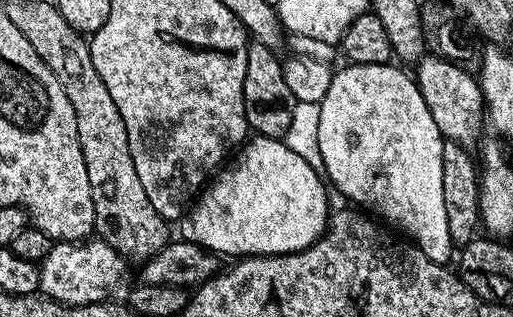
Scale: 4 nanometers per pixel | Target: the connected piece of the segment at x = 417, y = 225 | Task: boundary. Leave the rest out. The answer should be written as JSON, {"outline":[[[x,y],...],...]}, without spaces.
{"outline":[[[348,63],[347,68],[343,68],[332,75],[329,82],[329,90],[320,106],[320,124],[317,130],[317,142],[320,144],[321,158],[323,159],[323,169],[326,179],[332,185],[336,184],[345,195],[348,196],[350,203],[355,206],[362,206],[370,210],[376,217],[382,218],[388,225],[396,229],[403,228],[402,235],[409,238],[410,243],[424,252],[429,259],[438,264],[447,264],[450,261],[451,248],[453,241],[449,234],[449,222],[445,219],[445,194],[441,191],[441,166],[443,165],[443,145],[445,143],[443,135],[437,130],[437,122],[433,122],[433,114],[429,114],[429,106],[425,106],[425,98],[421,94],[418,83],[410,75],[402,72],[402,67],[390,64],[353,64]]]}

